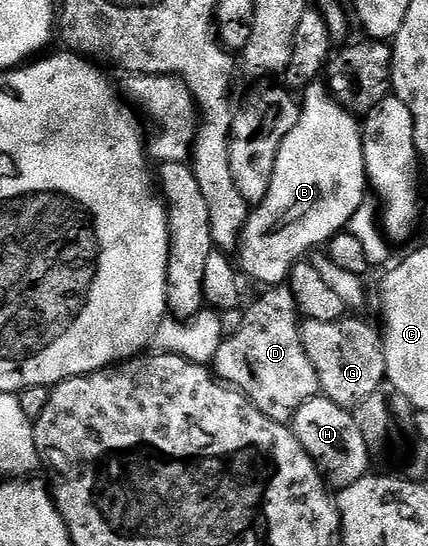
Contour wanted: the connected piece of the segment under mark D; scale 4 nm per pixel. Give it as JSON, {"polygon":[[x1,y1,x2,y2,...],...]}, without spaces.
{"polygon":[[271,286,264,292,267,293,260,300,246,305,241,330,224,339,213,361,213,371,220,380,244,392,257,406,257,410,261,410,261,414,273,418,273,422,278,424,290,425,297,410,301,410,301,406,305,406,305,402,309,402,314,396,320,395,319,379,301,342,301,317,290,287]]}

